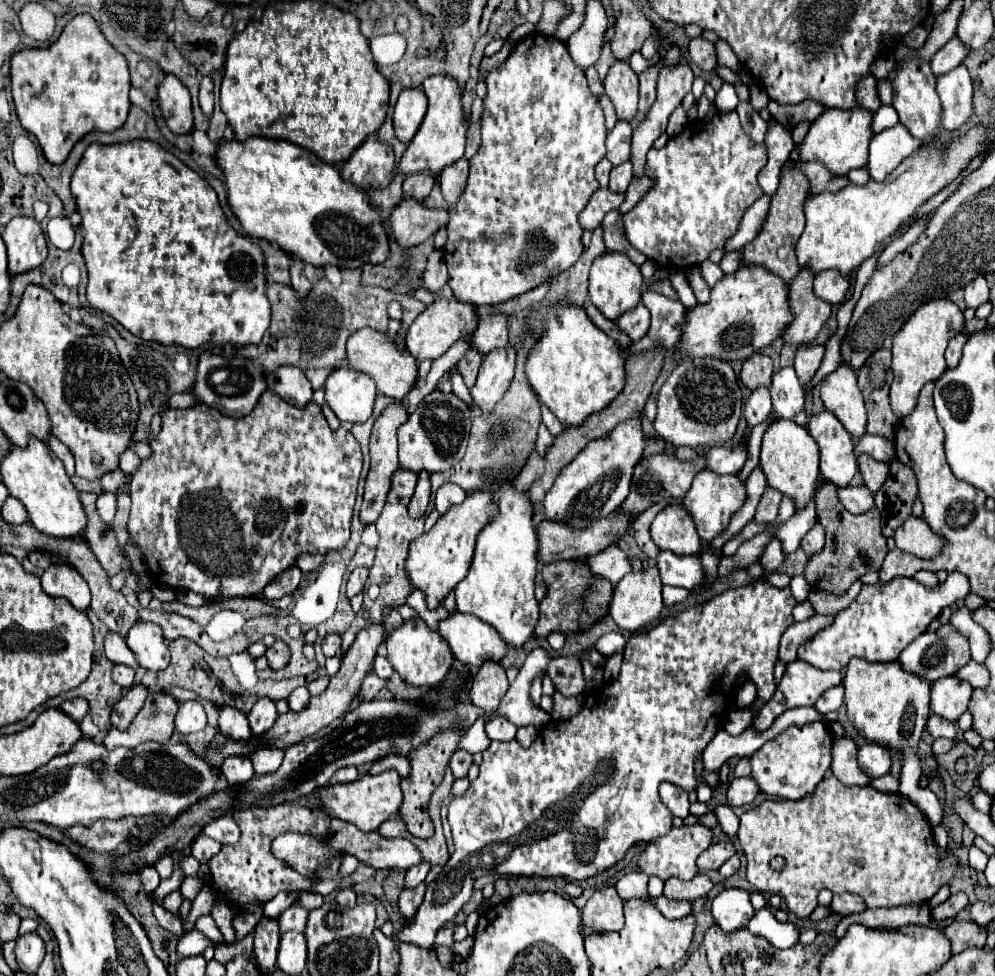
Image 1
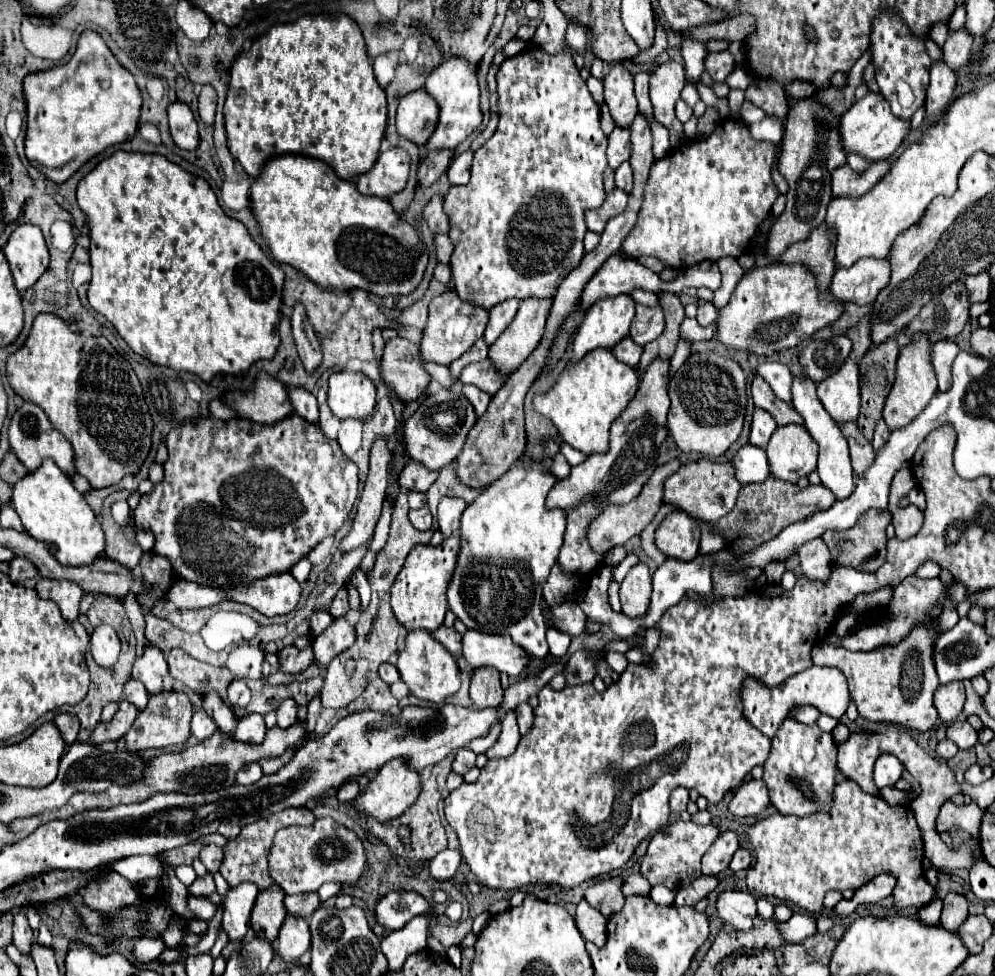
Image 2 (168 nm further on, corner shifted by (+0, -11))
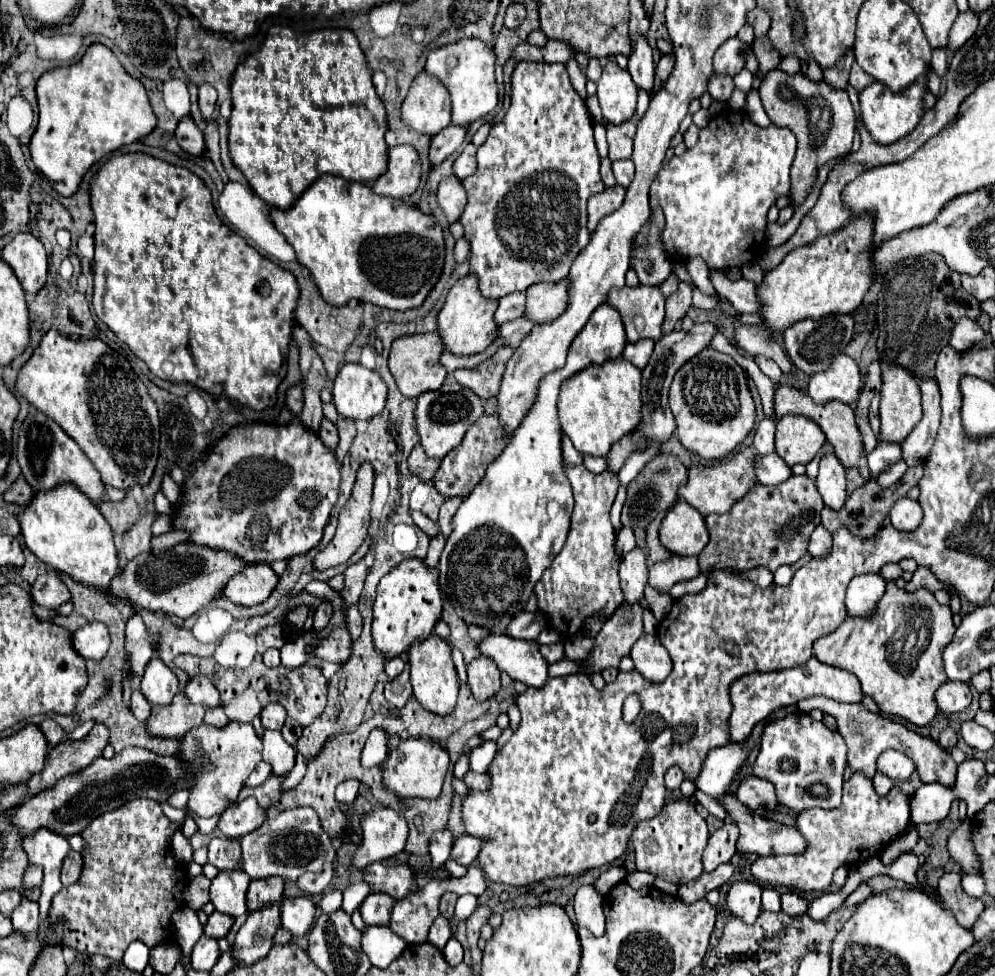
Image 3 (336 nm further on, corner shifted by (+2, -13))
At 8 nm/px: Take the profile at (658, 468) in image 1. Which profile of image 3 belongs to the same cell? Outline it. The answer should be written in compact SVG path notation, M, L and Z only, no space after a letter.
M747 448L739 454L735 454L727 462L721 462L721 464L715 464L715 466L693 466L689 470L687 484L683 484L677 492L679 500L695 506L701 512L701 516L729 512L731 506L737 500L741 500L751 490L751 486L757 482L755 472L753 472L753 460L755 460L755 450Z

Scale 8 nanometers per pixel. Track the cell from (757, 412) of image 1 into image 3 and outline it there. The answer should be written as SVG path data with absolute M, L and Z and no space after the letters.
M761 420L757 430L755 430L755 438L753 438L753 446L757 448L757 454L765 456L773 452L773 438L775 438L775 420Z

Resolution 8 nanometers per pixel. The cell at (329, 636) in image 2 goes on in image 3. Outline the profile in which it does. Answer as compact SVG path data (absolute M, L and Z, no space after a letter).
M351 606L347 612L347 620L345 620L347 630L351 632L351 640L357 640L361 636L361 614L357 610L357 606Z

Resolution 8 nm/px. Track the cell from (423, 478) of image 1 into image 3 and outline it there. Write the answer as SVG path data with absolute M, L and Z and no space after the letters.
M411 512L411 518L413 518L413 522L427 534L427 536L437 536L439 534L439 526L435 524L435 522L431 522L423 512Z

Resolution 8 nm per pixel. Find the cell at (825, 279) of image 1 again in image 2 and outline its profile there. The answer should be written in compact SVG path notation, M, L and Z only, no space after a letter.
M863 258L851 268L839 268L831 282L831 294L841 302L871 304L889 284L891 264L887 260Z

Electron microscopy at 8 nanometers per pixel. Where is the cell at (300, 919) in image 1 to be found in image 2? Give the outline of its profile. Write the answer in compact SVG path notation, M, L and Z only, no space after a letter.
M311 892L311 894L295 894L295 896L293 894L287 894L285 896L287 912L289 914L295 914L295 916L309 918L319 904L321 904L321 900L319 900L319 894L317 892Z

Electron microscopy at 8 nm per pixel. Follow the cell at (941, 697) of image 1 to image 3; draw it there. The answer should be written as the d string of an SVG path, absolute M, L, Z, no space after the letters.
M947 680L943 686L937 688L935 700L937 700L937 706L943 714L957 714L957 712L965 710L971 702L969 684Z

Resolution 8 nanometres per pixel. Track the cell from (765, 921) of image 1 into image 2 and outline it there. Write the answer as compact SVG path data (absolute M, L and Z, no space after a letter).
M797 912L791 916L789 922L779 924L779 930L785 936L785 940L799 942L799 940L805 940L817 932L817 918L813 914Z

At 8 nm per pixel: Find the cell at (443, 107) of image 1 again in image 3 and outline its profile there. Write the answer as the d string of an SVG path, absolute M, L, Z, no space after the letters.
M469 38L459 40L455 44L447 44L439 50L429 52L425 70L441 80L445 88L451 94L453 114L451 124L455 126L471 126L475 120L481 120L497 106L497 88L495 88L495 76L493 76L493 64L495 64L495 52L489 44Z

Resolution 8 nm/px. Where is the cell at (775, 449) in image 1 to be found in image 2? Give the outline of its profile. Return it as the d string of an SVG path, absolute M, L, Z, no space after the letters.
M777 426L765 450L773 476L781 480L797 482L801 476L807 476L817 468L817 442L813 442L805 426Z

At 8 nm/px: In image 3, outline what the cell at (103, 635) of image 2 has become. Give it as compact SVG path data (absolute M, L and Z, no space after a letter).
M89 622L73 634L75 650L87 660L103 660L107 656L111 638L107 626L103 622Z

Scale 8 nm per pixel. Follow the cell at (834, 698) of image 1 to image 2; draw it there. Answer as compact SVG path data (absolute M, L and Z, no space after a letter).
M799 706L789 712L789 718L795 718L797 722L803 722L803 724L815 724L817 716L819 716L819 710L813 710L811 706Z

